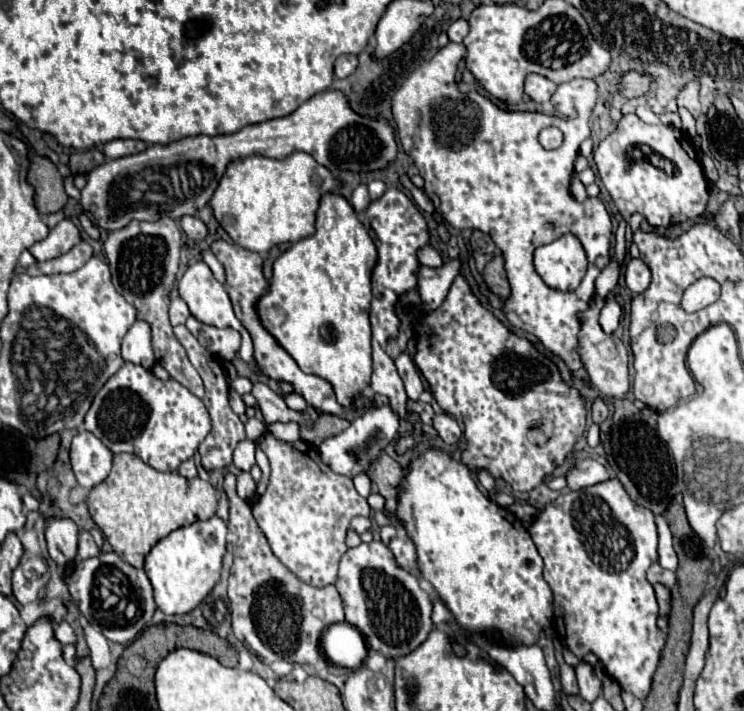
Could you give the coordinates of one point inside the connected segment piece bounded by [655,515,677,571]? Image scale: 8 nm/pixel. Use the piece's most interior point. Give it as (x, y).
(667, 557)

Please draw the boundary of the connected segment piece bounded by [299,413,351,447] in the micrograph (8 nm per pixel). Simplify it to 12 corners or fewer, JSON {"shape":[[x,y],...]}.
{"shape":[[321,413],[311,427],[301,423],[301,439],[319,447],[351,423]]}

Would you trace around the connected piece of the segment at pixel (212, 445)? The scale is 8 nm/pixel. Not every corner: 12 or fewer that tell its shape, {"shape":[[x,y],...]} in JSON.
{"shape":[[185,325],[175,337],[205,383],[211,433],[199,445],[207,471],[231,463],[245,427],[229,407],[219,361]]}

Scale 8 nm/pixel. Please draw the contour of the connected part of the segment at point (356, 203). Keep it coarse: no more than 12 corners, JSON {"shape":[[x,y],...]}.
{"shape":[[359,185],[351,195],[351,207],[363,215],[371,203],[367,185]]}

